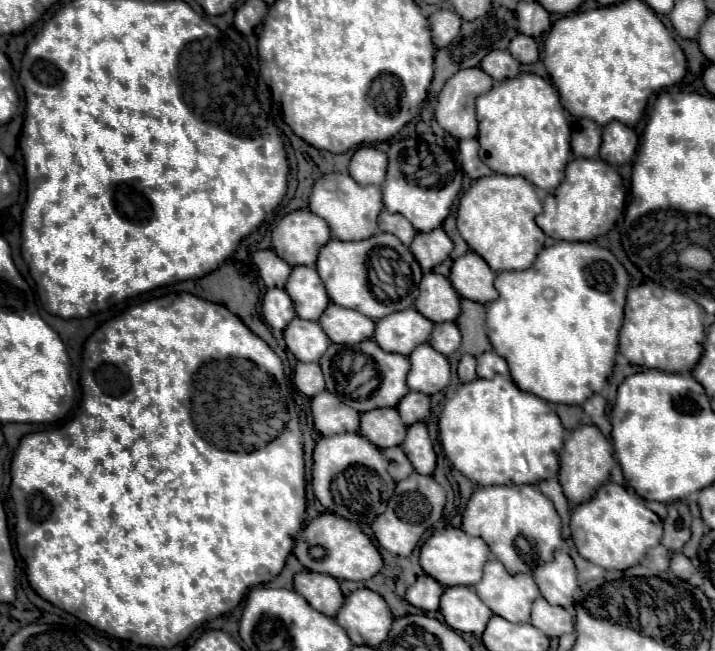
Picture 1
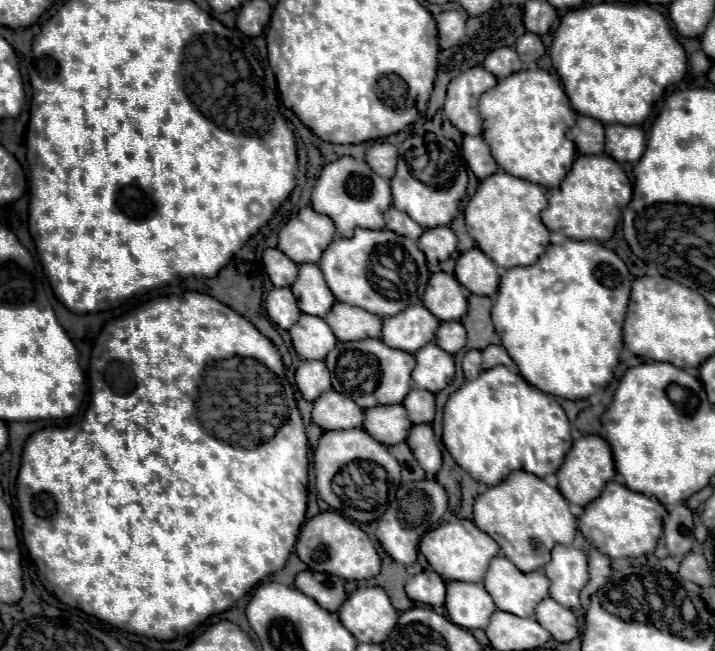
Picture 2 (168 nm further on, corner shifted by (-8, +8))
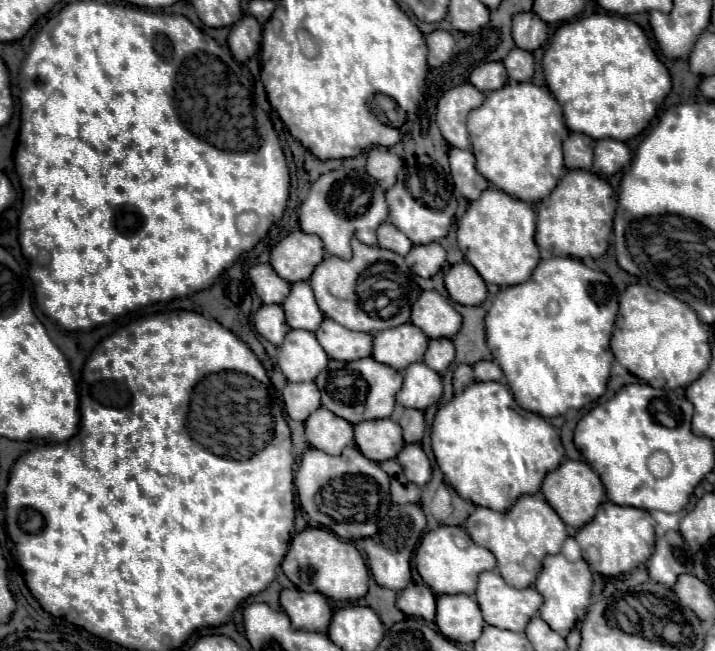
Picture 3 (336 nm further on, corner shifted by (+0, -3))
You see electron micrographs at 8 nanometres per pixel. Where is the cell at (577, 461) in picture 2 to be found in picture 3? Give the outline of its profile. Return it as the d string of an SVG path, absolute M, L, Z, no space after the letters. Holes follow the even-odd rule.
M566 459L558 469L546 475L542 483L542 493L546 501L552 505L552 509L560 515L560 519L574 529L586 525L594 517L598 505L604 501L604 495L606 495L604 485L596 475L596 471L592 471L588 463L574 461L574 459Z

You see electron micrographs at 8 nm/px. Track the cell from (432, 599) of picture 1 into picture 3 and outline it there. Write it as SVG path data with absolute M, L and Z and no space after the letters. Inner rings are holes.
M412 583L398 593L396 607L404 615L414 615L432 621L436 615L436 595L426 583Z

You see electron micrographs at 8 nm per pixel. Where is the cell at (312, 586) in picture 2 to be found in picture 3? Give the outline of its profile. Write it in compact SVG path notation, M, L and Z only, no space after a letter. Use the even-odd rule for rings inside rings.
M282 589L280 591L282 611L296 623L296 627L304 627L308 631L328 631L328 623L332 619L332 607L328 599L318 593L302 593L302 589Z

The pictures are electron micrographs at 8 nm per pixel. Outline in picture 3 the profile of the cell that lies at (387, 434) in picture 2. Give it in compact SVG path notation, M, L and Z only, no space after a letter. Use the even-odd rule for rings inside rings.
M374 419L354 425L356 447L372 461L382 463L394 459L404 447L400 425L392 419Z

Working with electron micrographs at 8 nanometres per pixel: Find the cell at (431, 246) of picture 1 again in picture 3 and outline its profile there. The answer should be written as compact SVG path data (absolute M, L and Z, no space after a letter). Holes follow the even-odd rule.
M440 243L414 245L406 255L406 263L420 277L434 277L446 263L446 251Z

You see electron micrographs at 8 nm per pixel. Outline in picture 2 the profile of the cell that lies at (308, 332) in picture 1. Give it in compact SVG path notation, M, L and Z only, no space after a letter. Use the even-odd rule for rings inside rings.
M302 314L288 334L298 358L302 360L324 360L326 354L336 346L334 332L318 316Z

